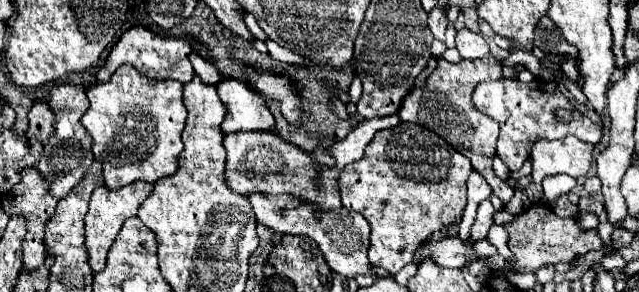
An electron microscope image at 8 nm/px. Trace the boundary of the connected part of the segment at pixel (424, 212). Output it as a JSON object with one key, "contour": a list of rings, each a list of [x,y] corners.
{"contour":[[[399,123],[375,133],[363,159],[349,163],[339,175],[343,207],[361,213],[371,225],[369,261],[393,275],[413,263],[417,247],[433,231],[461,219],[469,173],[471,161],[429,129]]]}

